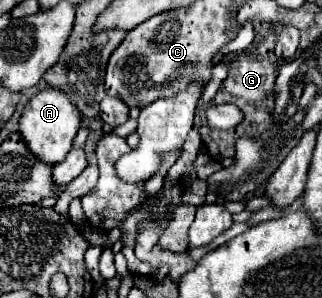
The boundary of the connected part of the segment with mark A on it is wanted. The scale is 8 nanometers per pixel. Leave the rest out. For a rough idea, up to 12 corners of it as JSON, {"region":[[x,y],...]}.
{"region":[[56,87],[28,101],[18,131],[42,161],[72,149],[82,113]]}

